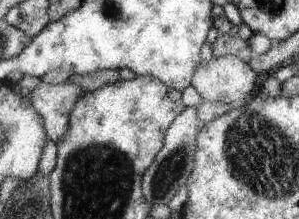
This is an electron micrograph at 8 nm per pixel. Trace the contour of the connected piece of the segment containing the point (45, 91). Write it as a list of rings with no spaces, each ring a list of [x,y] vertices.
[[[43,81],[29,96],[44,120],[46,133],[55,144],[68,135],[73,107],[87,93],[79,87],[77,84],[54,85]]]

